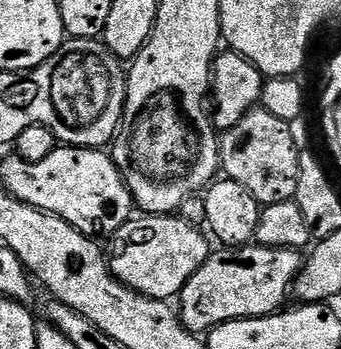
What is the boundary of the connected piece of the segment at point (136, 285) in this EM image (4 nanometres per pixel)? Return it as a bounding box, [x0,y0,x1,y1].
[108,213,211,302]

